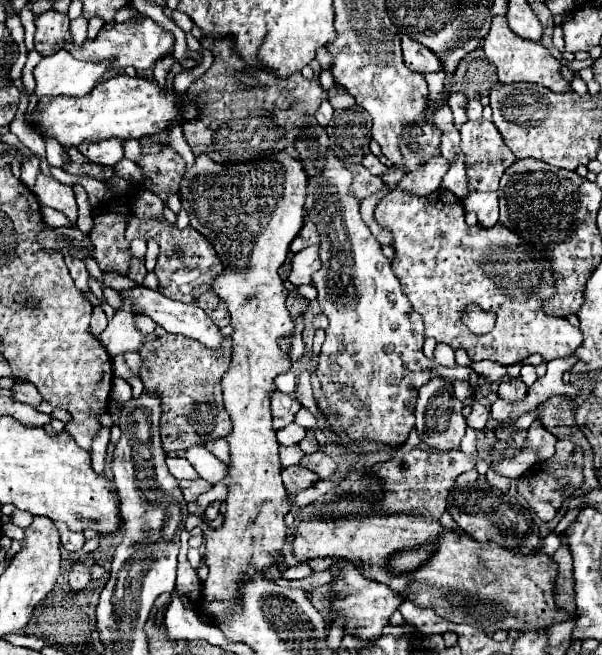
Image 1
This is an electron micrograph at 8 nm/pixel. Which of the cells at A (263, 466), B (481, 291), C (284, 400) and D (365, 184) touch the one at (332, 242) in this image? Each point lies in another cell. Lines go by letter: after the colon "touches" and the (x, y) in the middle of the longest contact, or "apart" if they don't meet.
A: touches (306, 196)
B: touches (408, 299)
C: apart
D: touches (350, 183)

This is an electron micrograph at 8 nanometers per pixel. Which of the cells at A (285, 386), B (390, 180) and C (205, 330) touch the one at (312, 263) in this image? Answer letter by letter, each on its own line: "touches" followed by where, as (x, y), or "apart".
A: apart
B: apart
C: apart

